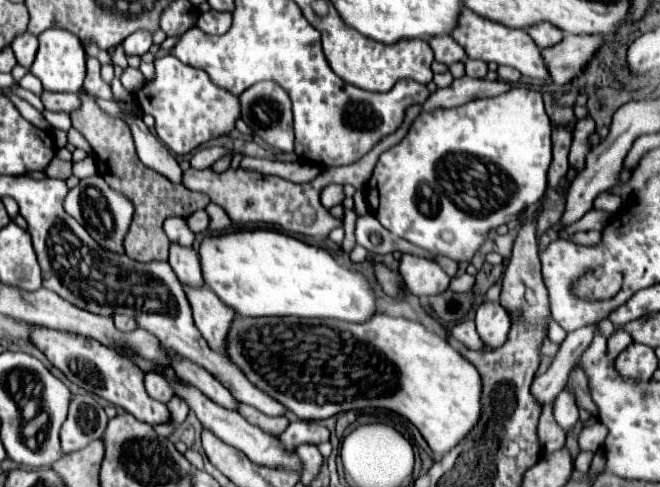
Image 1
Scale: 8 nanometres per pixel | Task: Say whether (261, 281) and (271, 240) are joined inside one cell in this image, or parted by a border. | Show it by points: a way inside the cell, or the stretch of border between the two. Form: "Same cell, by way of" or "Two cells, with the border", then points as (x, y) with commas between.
Same cell, by way of (258, 261)

